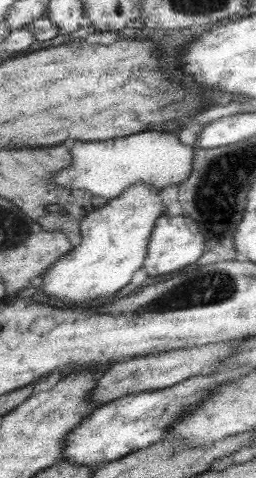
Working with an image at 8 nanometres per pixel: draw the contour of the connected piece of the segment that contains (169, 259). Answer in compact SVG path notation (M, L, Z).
M177 215L168 218L168 216L160 216L154 224L155 228L151 233L148 249L146 250L146 259L142 263L142 268L146 274L150 276L158 276L158 274L168 274L174 272L182 266L190 266L196 264L196 260L207 251L208 238L202 236L198 226L190 220L190 218Z

